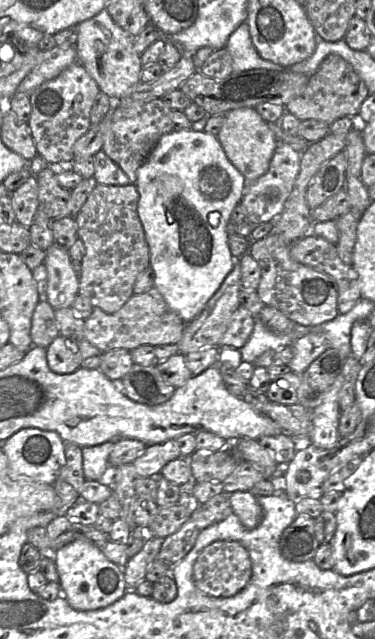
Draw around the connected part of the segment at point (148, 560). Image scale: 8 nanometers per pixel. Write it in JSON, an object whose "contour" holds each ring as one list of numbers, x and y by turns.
{"contour":[[146,535,142,549,124,567,125,582,128,591,133,591,140,582,145,580,149,565,157,559,163,538]]}

